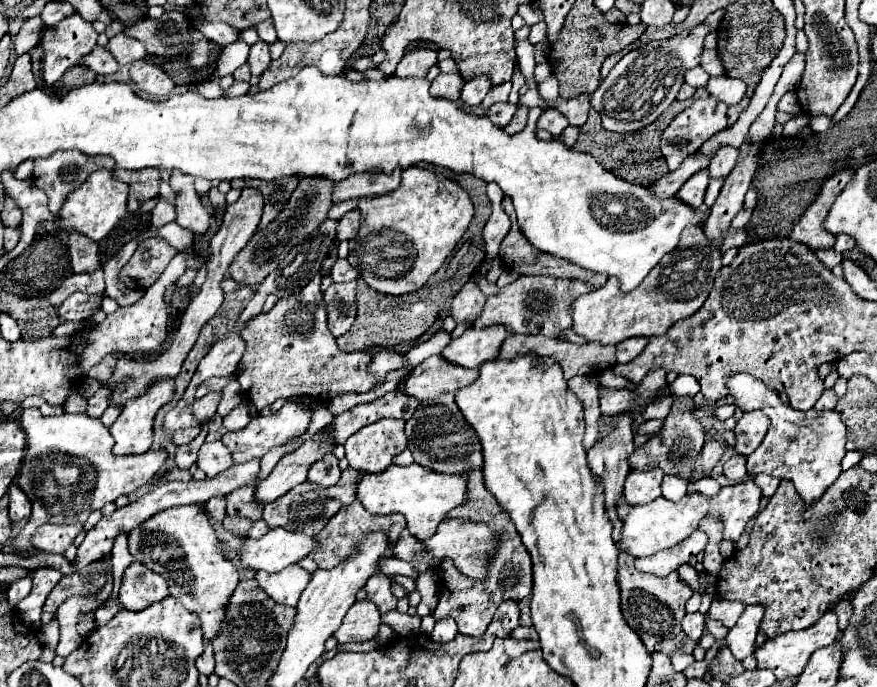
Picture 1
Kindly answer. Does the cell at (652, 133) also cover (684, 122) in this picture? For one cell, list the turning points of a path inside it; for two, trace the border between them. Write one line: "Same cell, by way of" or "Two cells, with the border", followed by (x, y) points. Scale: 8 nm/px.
Two cells, with the border (669, 172), (667, 162), (660, 148), (663, 131), (669, 127), (673, 119), (682, 110), (691, 107), (697, 99), (708, 96)

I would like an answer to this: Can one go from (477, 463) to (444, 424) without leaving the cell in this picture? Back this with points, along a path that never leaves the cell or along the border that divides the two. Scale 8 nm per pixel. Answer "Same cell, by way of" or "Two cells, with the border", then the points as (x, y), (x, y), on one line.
Same cell, by way of (449, 448)

